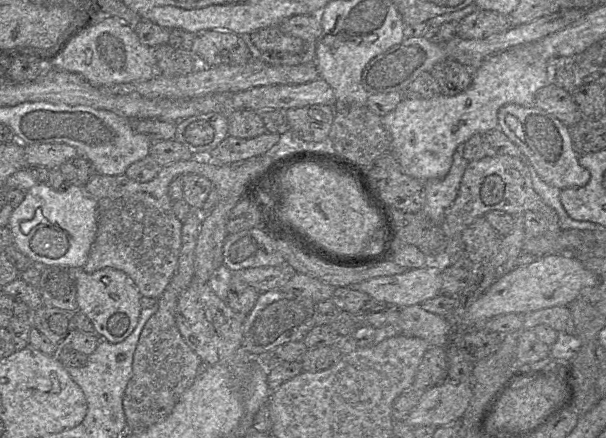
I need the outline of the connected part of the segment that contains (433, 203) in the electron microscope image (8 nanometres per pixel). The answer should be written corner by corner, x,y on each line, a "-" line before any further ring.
460,147
454,152
452,165
445,177
423,182
424,204
421,212
441,227
446,210
453,204
458,195
468,163
462,156

